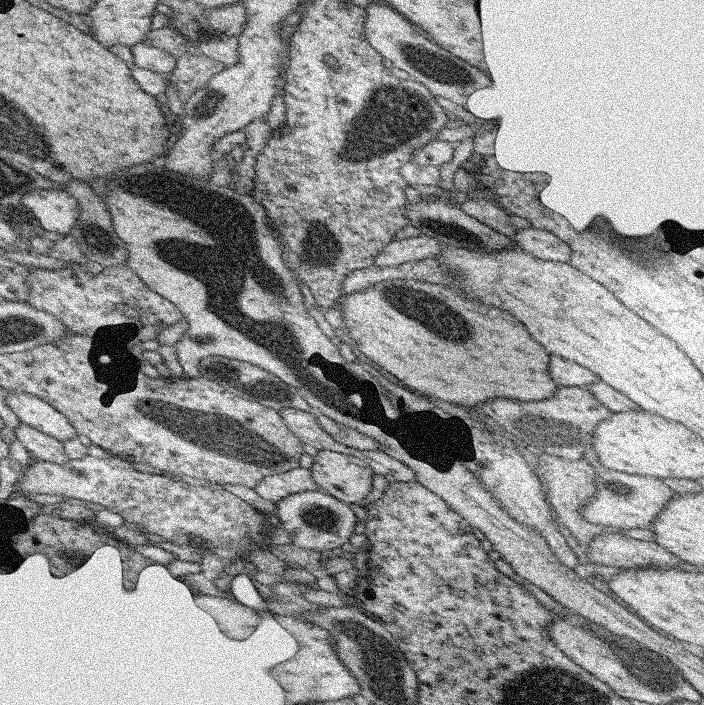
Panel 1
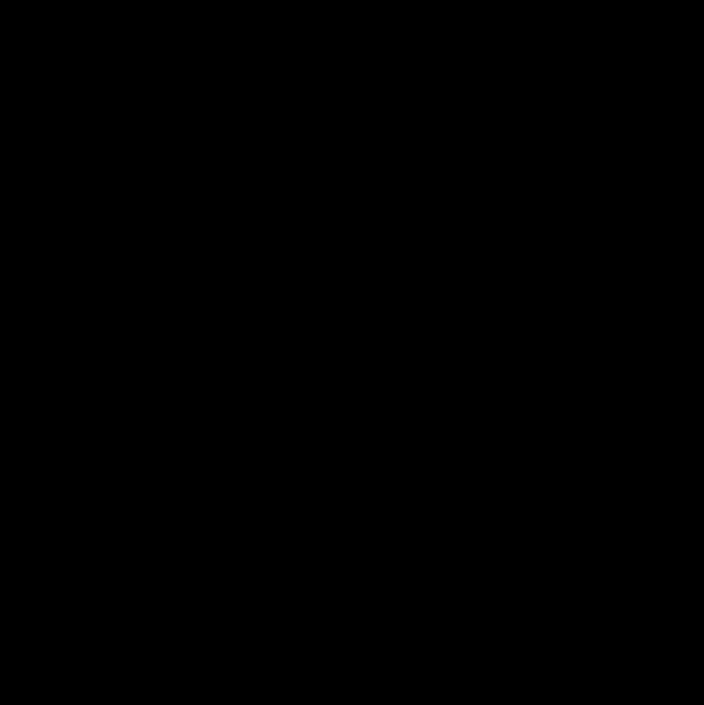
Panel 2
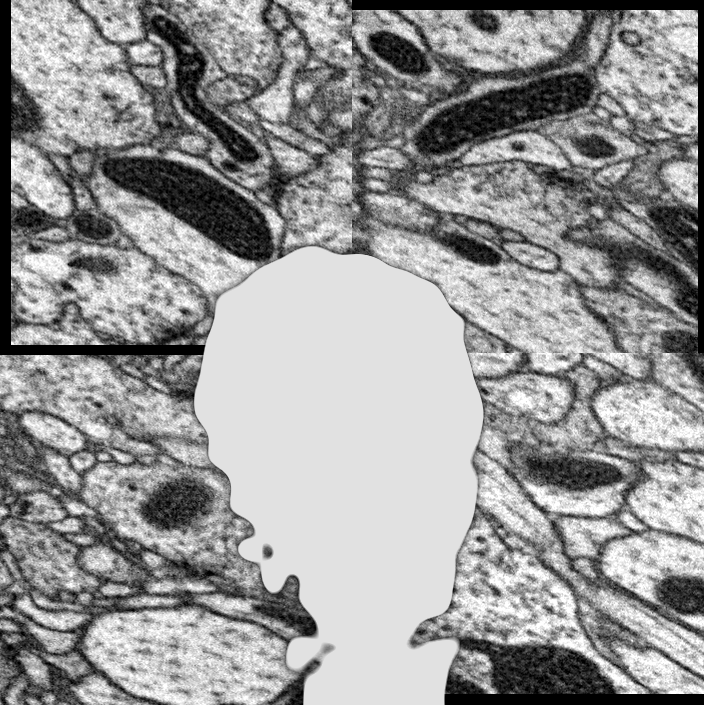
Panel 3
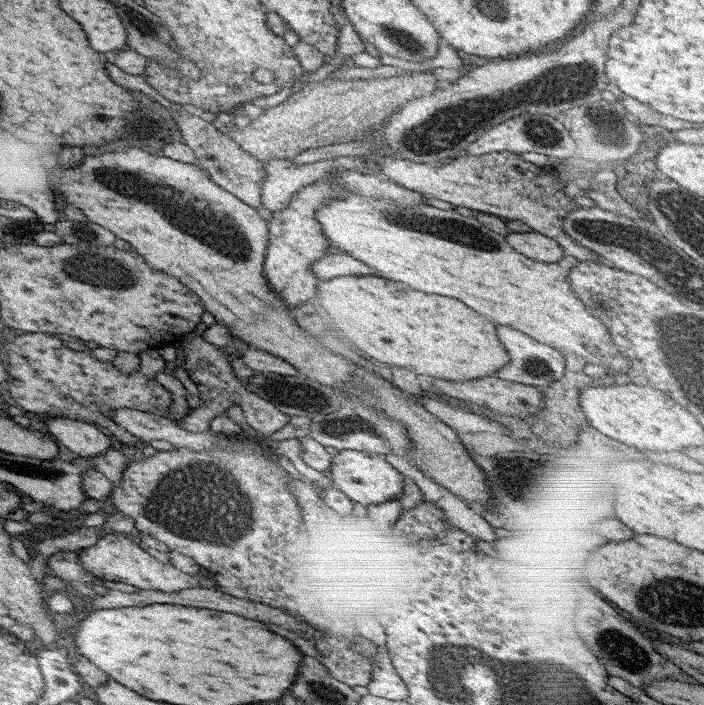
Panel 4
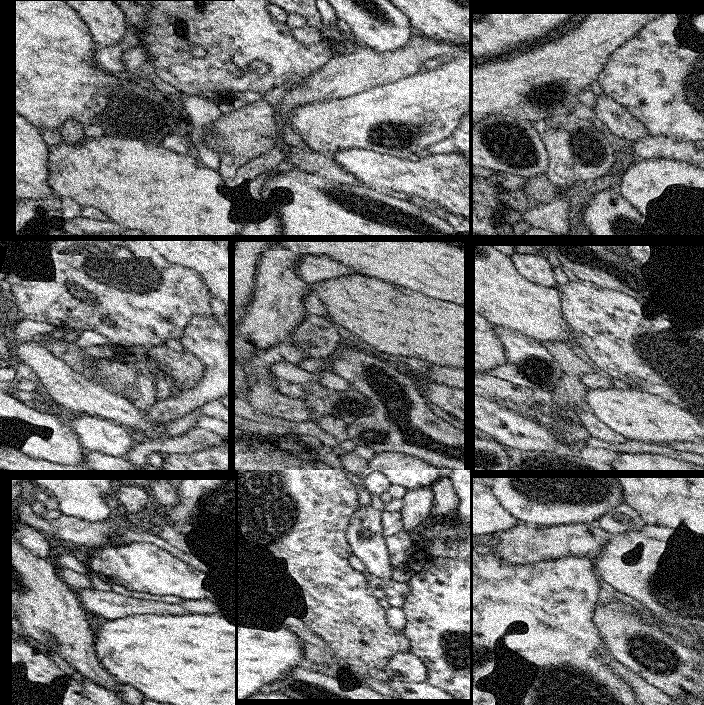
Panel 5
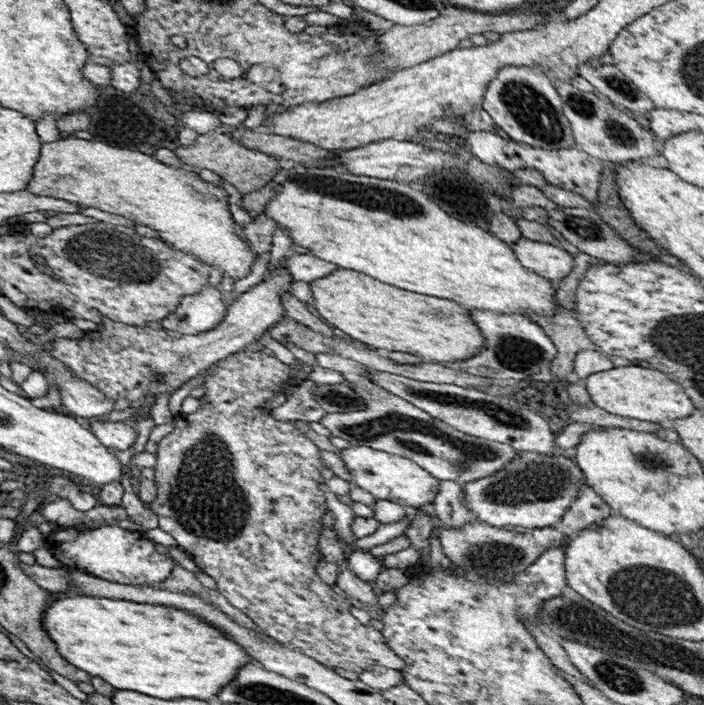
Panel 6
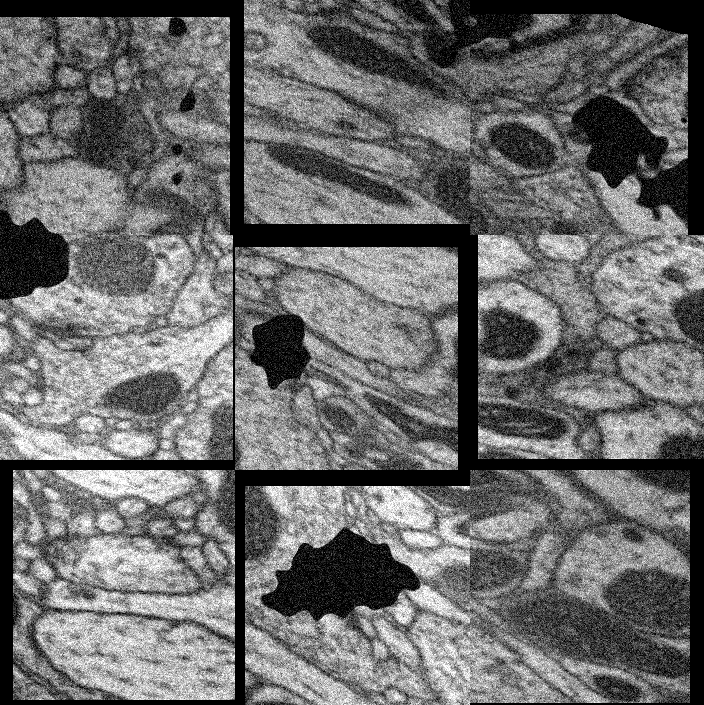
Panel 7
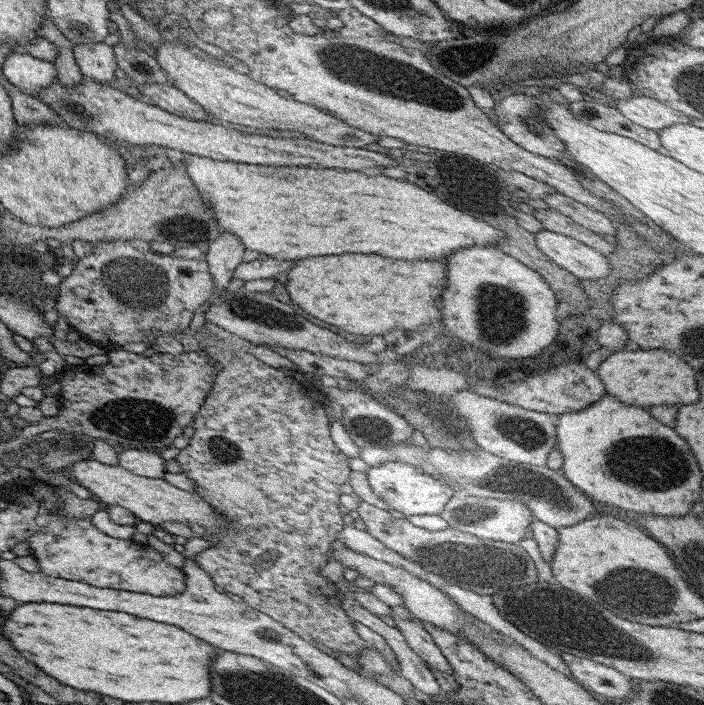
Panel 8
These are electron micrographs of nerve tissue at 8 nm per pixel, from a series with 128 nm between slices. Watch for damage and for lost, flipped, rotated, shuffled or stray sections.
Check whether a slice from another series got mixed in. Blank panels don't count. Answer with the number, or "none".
none

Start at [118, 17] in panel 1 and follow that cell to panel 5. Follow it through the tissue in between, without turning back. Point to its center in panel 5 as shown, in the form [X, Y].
[99, 11]

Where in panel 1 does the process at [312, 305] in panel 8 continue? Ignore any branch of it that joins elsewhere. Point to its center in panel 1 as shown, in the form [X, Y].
[451, 347]

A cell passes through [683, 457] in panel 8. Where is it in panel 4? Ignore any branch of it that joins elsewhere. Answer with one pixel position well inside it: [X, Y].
[649, 498]

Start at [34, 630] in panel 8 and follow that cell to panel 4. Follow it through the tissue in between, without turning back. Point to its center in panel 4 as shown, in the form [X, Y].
[211, 661]

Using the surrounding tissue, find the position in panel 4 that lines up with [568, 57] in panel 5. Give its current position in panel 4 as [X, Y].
[580, 46]

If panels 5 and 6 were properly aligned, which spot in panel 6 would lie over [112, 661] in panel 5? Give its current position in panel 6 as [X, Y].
[72, 641]

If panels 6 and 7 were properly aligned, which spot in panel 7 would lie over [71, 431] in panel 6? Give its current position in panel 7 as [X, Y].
[65, 442]

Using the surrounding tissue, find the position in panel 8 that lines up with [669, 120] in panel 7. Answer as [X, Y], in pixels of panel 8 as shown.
[657, 102]

